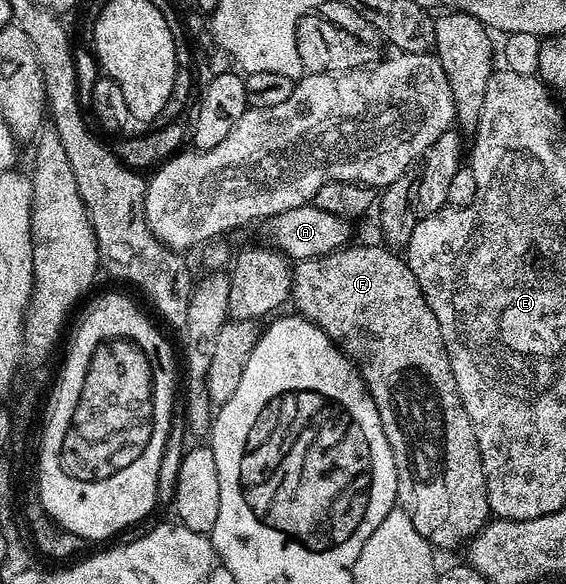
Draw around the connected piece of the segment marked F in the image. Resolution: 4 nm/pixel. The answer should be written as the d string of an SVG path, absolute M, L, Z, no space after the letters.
M347 244L341 250L325 254L319 258L303 258L293 267L294 289L292 291L292 306L301 317L316 324L325 334L337 344L339 350L358 367L358 373L370 391L370 398L376 404L376 412L380 412L380 424L384 428L384 436L388 436L388 444L396 460L396 476L398 477L397 505L416 524L416 532L424 536L431 546L439 551L450 550L453 546L469 543L477 536L486 523L491 521L492 511L488 504L484 464L480 460L480 448L476 440L476 432L472 428L472 420L468 412L464 412L464 404L460 400L460 392L456 388L456 380L452 372L450 357L444 344L444 336L440 336L440 324L436 324L436 316L432 316L432 308L428 308L428 300L424 300L424 292L420 292L420 284L416 284L416 276L412 276L412 268L406 263L405 257L398 258L393 249L385 245L354 246Z

